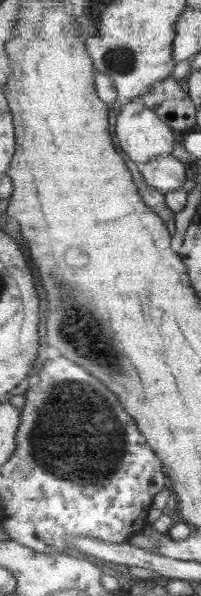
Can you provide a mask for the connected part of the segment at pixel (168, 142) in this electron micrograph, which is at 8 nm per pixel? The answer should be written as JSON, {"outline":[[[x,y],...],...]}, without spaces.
{"outline":[[[132,100],[120,107],[120,115],[118,115],[115,128],[117,145],[125,151],[126,157],[129,156],[139,166],[160,155],[170,155],[176,141],[181,141],[183,138],[174,128],[170,128],[156,112],[150,110],[139,100]]]}

